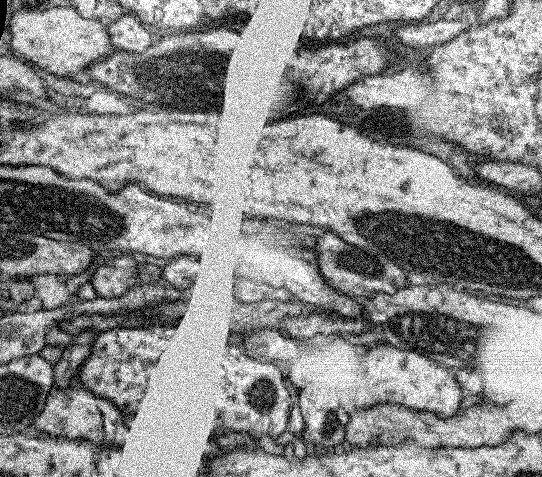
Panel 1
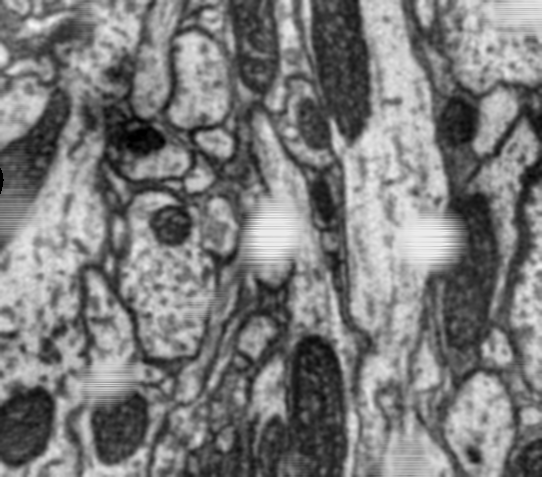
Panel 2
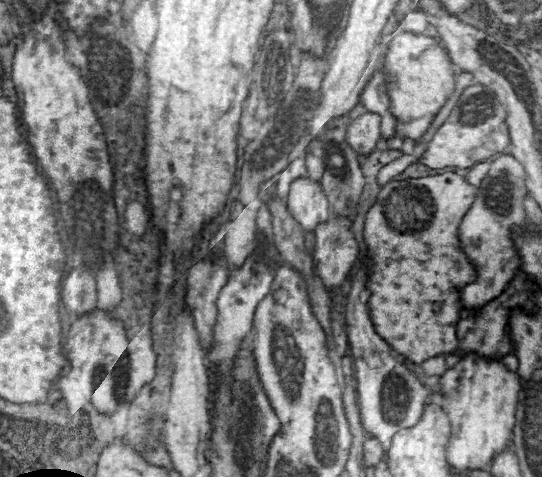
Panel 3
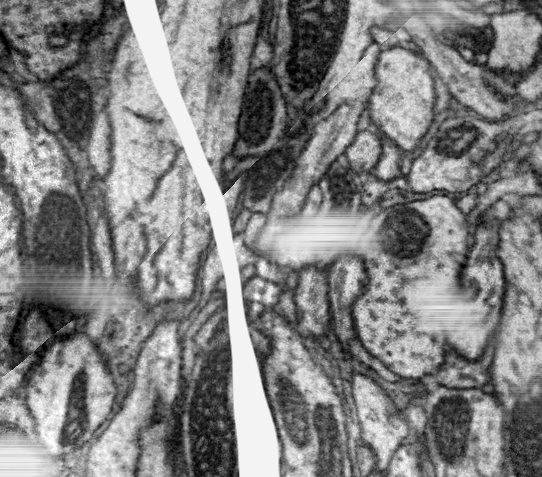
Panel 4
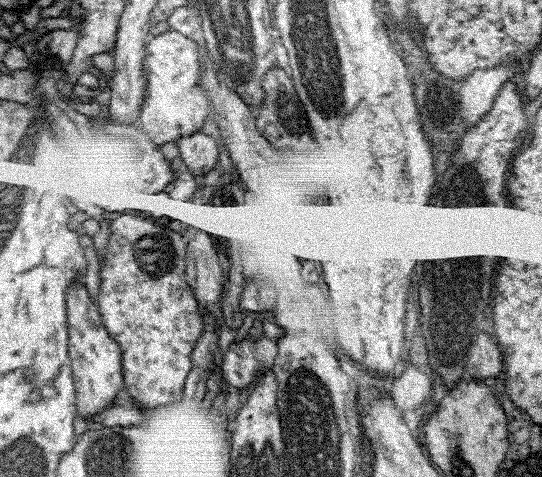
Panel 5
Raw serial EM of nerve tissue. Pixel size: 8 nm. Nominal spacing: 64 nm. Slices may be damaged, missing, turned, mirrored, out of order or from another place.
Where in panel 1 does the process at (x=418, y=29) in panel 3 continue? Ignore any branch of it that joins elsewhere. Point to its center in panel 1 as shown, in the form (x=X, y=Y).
(x=471, y=382)

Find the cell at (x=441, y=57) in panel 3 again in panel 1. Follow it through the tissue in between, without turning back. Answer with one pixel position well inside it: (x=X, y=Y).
(x=386, y=375)

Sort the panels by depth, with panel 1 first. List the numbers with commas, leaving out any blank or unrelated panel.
1, 2, 5, 4, 3

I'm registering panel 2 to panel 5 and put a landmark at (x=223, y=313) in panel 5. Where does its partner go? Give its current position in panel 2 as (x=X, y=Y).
(x=242, y=276)

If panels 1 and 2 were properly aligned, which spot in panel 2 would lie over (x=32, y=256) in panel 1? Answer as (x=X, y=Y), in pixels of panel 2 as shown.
(x=264, y=428)

